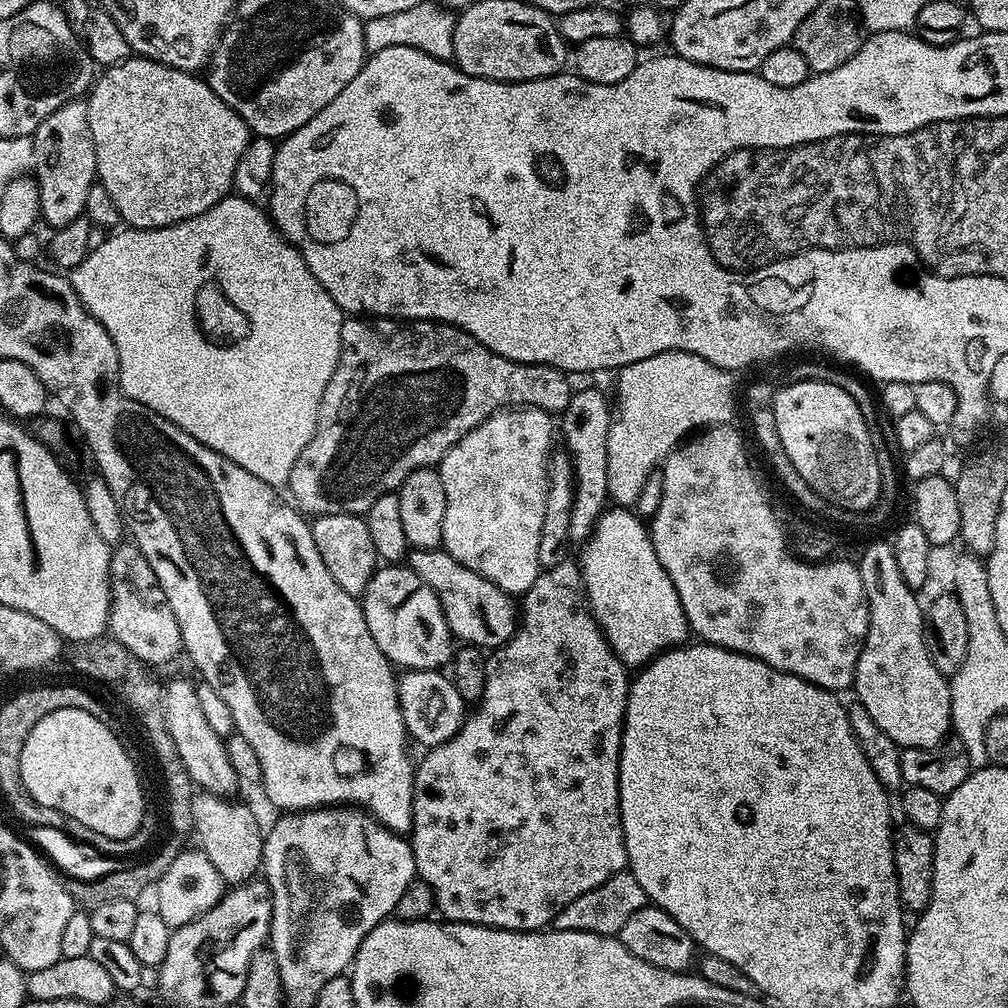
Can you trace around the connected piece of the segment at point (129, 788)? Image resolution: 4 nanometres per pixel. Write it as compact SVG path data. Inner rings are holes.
M54 710L54 714L46 714L34 730L30 730L30 738L26 738L26 746L22 746L22 762L20 773L22 782L43 808L58 810L82 826L87 826L97 834L106 838L130 838L134 830L146 818L144 812L144 788L140 785L140 776L136 773L136 764L128 757L124 744L108 729L103 720L94 718L94 714L86 714L86 710Z

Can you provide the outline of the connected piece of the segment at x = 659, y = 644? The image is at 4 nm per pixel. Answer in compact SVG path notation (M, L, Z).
M624 506L609 507L598 517L596 529L581 548L584 549L578 555L578 563L588 609L592 611L606 642L612 647L612 653L624 663L625 668L639 670L657 654L673 646L683 645L689 639L688 619L682 610L678 590L674 590L670 574L666 574L666 570L662 570L662 562L658 562L649 525L635 511Z

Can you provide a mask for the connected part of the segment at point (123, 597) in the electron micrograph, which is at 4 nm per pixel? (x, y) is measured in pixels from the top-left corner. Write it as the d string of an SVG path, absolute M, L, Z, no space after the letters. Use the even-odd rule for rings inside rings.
M124 542L113 551L110 562L110 618L108 632L112 639L126 646L143 664L157 666L168 664L182 652L182 634L178 630L178 618L166 602L166 594L158 582L158 574L150 570L150 562L142 550L131 542Z

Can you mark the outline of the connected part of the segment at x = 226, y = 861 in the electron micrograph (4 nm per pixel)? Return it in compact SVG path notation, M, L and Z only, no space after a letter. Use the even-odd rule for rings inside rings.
M210 792L193 795L191 802L194 836L200 839L199 851L214 862L214 870L232 886L253 879L262 868L265 837L255 814L236 798L213 796Z

